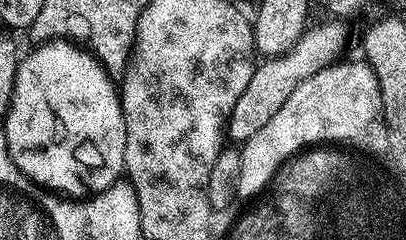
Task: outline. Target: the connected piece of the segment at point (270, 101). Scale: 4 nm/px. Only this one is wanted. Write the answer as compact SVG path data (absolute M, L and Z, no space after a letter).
M320 24L317 28L309 27L301 36L300 41L289 52L284 52L281 56L273 56L257 63L256 69L252 71L250 87L242 90L238 102L234 102L234 110L226 118L227 139L232 142L243 142L254 138L254 134L258 134L258 130L262 130L262 126L266 126L266 122L270 122L270 118L274 118L274 114L278 114L278 110L282 110L282 102L286 102L286 98L290 98L290 94L294 94L297 86L302 82L306 82L306 78L318 74L318 70L327 68L329 64L335 64L341 59L340 51L343 50L344 43L347 40L348 32L342 25Z

